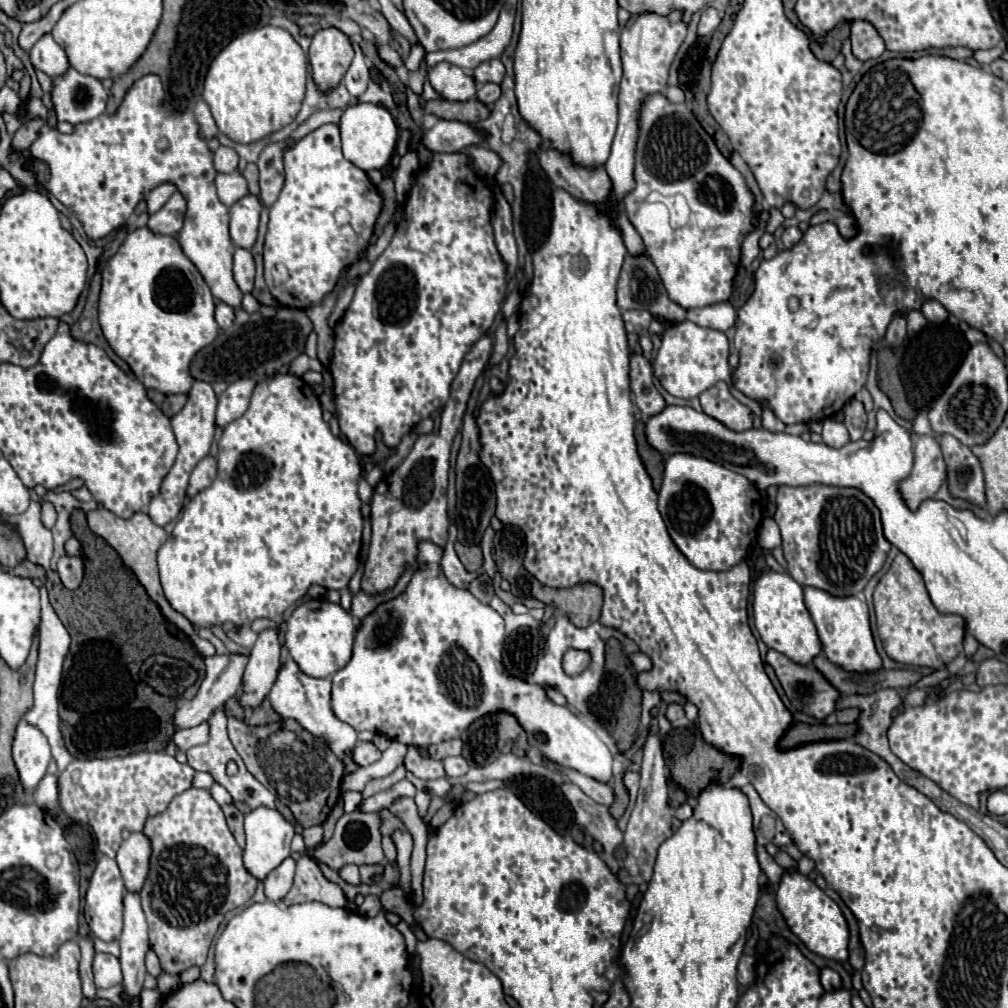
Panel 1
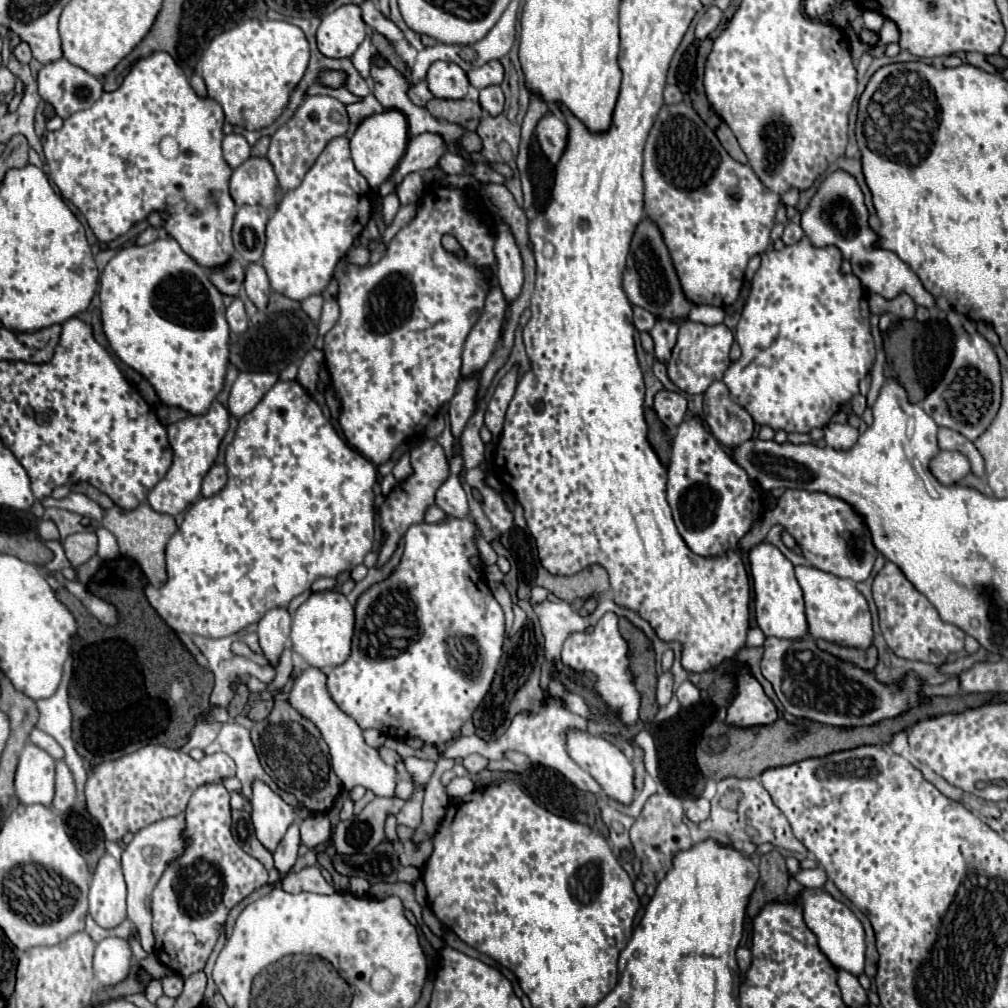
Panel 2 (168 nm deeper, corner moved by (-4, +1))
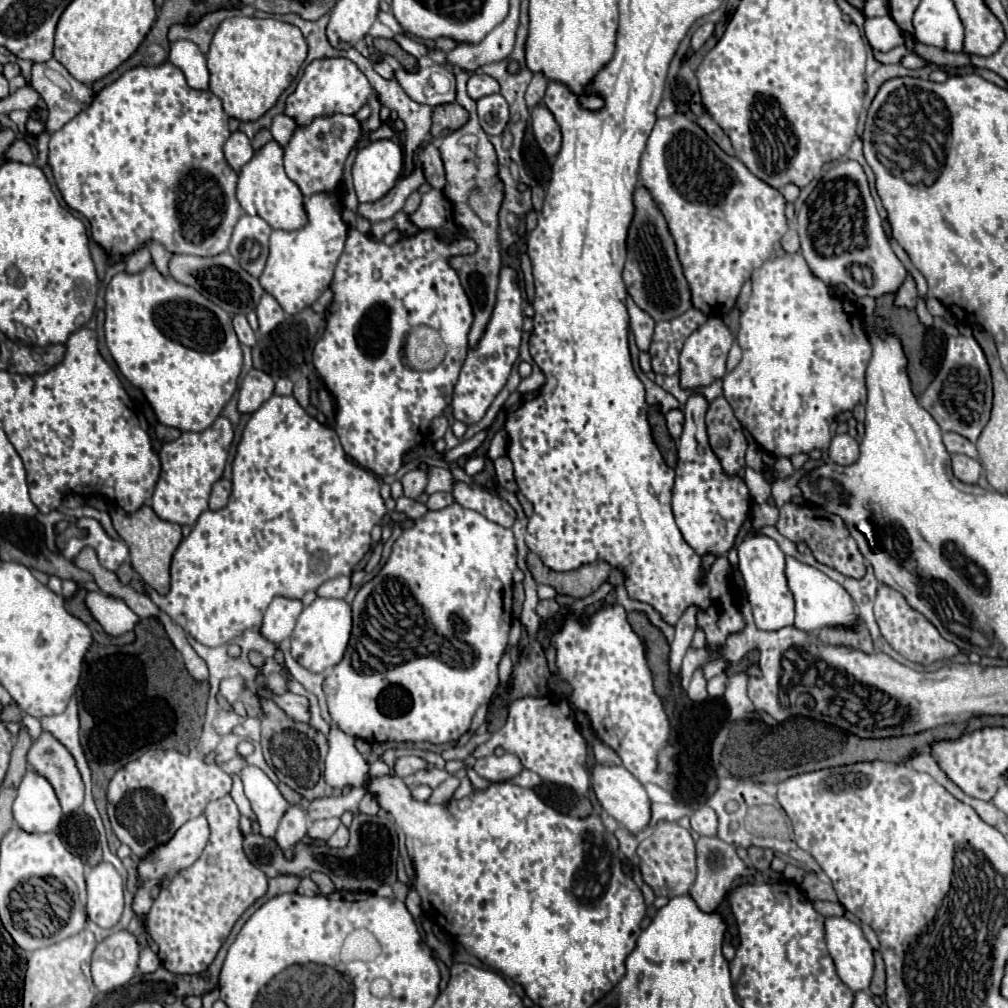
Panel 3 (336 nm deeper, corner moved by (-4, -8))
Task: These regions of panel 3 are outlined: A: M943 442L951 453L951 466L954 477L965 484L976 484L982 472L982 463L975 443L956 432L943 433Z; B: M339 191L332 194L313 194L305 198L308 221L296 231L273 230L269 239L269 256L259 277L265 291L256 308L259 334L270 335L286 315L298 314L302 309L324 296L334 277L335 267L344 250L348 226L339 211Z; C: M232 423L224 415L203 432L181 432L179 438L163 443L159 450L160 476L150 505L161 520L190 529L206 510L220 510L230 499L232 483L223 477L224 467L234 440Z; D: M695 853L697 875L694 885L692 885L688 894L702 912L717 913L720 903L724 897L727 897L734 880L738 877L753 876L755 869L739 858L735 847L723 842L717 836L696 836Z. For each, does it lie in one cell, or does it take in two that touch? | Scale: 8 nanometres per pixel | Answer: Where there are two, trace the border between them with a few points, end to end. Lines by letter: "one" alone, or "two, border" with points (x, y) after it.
A: two, border (951, 453), (961, 452), (978, 459)
B: two, border (265, 293), (267, 292), (286, 314)
C: two, border (222, 478), (212, 485), (208, 499), (209, 508)
D: one

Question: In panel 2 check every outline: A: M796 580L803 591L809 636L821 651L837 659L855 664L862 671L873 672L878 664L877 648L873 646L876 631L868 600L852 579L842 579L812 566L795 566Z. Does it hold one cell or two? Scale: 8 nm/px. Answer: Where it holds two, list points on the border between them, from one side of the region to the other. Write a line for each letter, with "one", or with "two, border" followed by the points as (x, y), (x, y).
A: two, border (814, 639), (819, 637), (829, 642), (851, 647), (869, 647), (872, 645)

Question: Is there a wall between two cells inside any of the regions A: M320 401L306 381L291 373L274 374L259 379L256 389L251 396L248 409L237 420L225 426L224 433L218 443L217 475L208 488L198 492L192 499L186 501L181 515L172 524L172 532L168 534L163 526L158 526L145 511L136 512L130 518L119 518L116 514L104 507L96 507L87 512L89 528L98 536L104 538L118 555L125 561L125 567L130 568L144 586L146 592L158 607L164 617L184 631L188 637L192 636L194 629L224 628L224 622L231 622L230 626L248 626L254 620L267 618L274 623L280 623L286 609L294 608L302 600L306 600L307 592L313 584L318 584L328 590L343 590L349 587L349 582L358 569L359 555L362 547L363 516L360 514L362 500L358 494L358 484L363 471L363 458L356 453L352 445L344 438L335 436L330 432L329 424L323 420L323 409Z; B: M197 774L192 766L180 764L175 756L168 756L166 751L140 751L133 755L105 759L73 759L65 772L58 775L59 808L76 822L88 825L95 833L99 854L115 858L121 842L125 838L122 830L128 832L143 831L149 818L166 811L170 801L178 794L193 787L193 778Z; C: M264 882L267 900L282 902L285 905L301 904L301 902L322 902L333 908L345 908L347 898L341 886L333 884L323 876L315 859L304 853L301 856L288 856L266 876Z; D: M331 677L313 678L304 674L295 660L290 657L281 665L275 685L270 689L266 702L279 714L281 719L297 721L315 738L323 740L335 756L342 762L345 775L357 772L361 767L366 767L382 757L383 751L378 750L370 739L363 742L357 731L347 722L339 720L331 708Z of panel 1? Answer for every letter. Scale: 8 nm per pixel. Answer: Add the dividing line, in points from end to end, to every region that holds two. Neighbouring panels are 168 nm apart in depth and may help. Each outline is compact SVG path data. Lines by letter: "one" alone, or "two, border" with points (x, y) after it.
A: two, border (169, 534), (156, 553), (156, 565), (162, 595), (195, 628)
B: one
C: two, border (296, 858), (292, 883), (283, 896), (282, 901)
D: two, border (361, 739), (355, 744), (352, 751), (352, 758), (361, 766)

